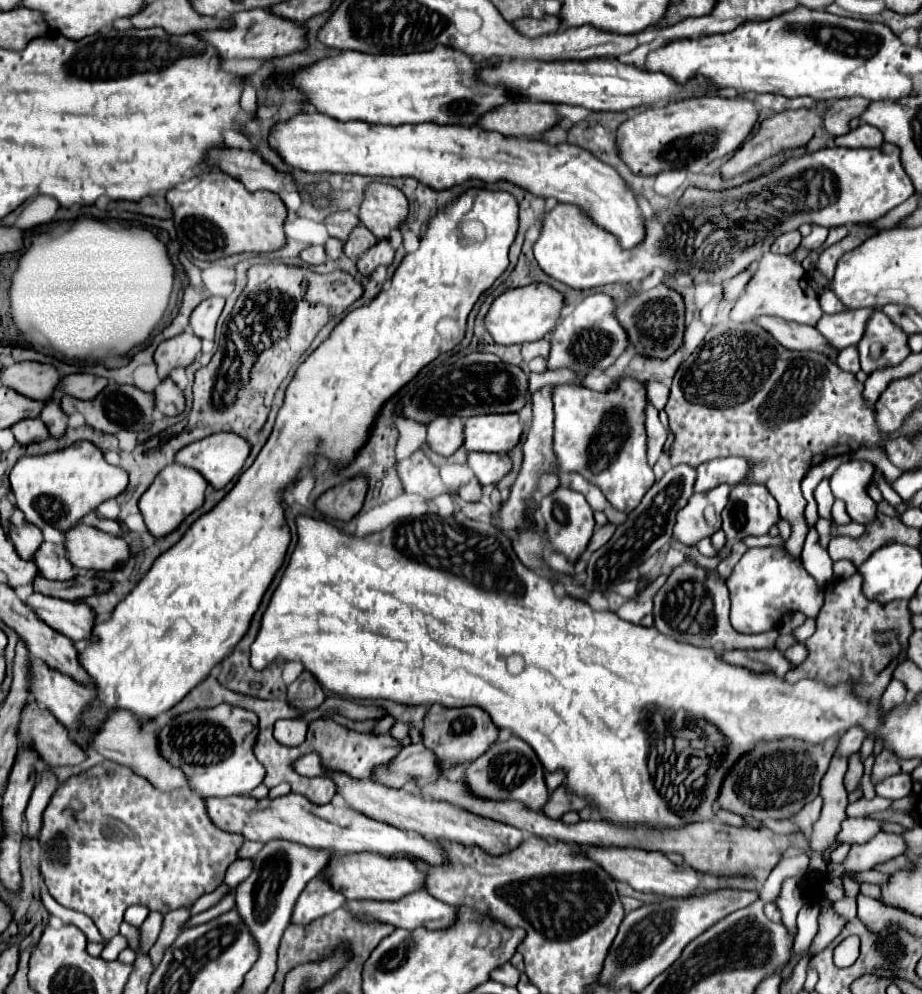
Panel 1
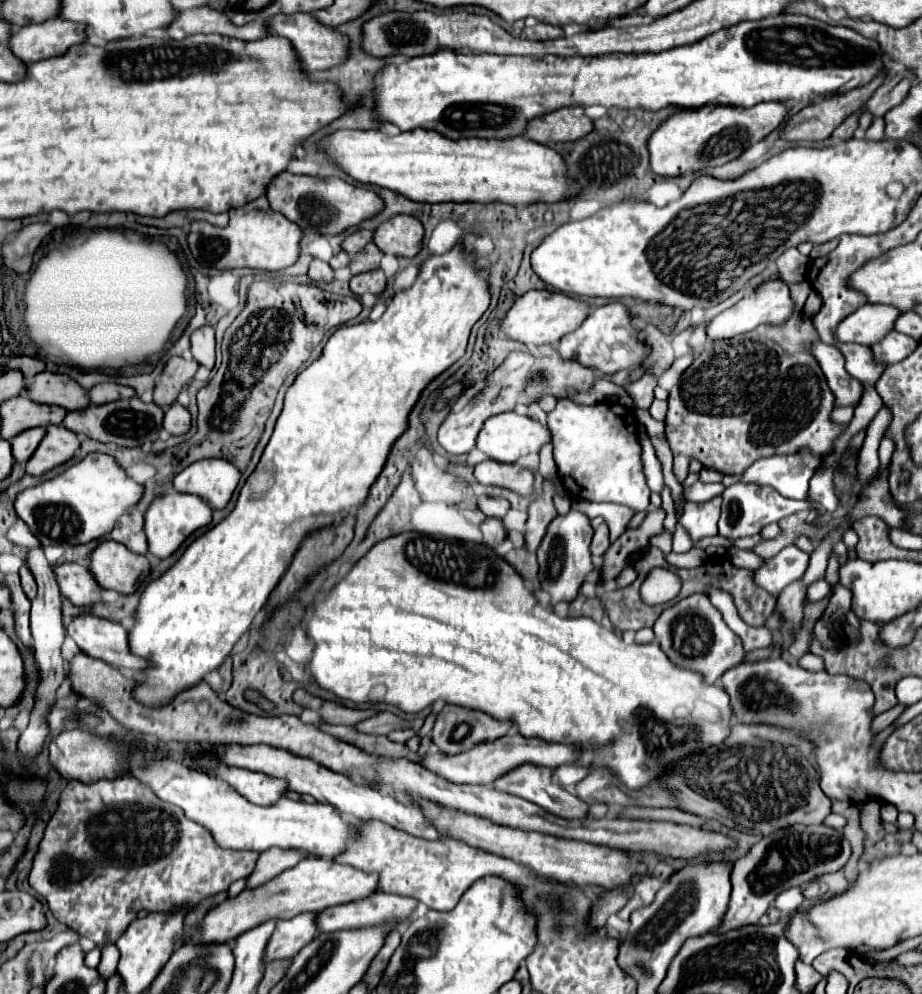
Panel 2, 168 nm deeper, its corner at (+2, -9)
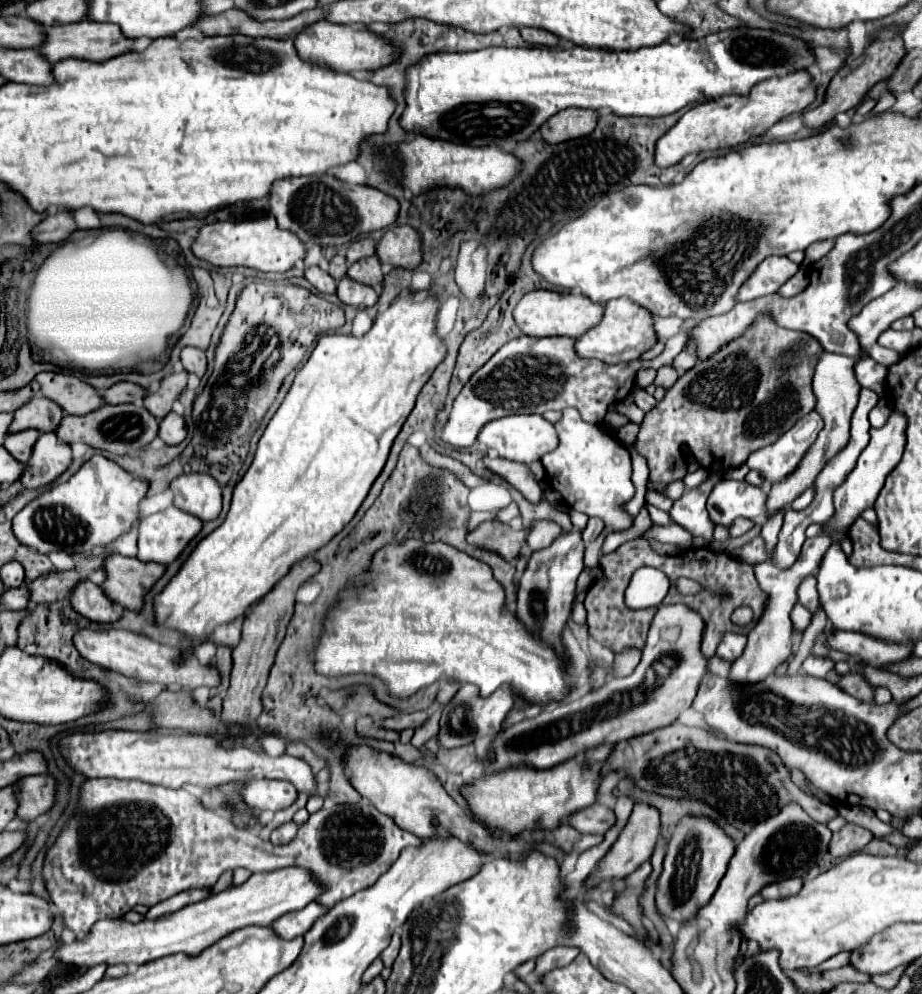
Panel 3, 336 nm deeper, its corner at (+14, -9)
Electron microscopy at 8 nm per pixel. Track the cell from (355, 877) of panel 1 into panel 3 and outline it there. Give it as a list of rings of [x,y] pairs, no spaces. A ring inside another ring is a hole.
[[[285,867],[269,873],[255,873],[239,887],[229,887],[213,897],[207,897],[199,903],[191,903],[177,913],[163,915],[155,921],[141,921],[133,925],[121,919],[105,919],[97,923],[83,941],[61,945],[55,957],[57,961],[67,965],[93,967],[97,963],[141,965],[173,953],[199,955],[205,947],[217,943],[221,937],[241,927],[271,925],[281,915],[303,909],[307,903],[319,899],[323,891],[325,885],[321,883],[321,879],[317,879],[317,875],[313,875],[313,871],[305,867]]]

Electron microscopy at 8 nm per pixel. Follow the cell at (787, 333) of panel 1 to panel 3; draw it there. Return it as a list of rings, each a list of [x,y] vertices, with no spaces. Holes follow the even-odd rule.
[[[827,351],[823,355],[819,355],[815,375],[813,375],[813,393],[817,397],[815,411],[823,417],[825,427],[819,433],[813,447],[809,449],[809,453],[805,455],[805,459],[801,461],[801,465],[797,467],[797,471],[793,471],[793,475],[789,475],[787,479],[783,479],[781,483],[775,483],[771,487],[769,501],[767,501],[769,513],[775,513],[775,511],[791,505],[791,501],[795,497],[799,497],[805,489],[809,489],[813,485],[815,477],[825,467],[825,463],[847,445],[847,441],[849,441],[849,421],[851,421],[851,415],[853,415],[853,411],[859,403],[859,391],[861,391],[861,385],[857,383],[855,375],[853,375],[853,363],[855,361],[847,359],[845,355],[835,355],[835,353],[827,353]]]

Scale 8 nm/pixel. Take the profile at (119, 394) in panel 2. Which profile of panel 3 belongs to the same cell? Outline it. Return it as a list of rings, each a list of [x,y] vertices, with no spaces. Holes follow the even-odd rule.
[[[115,383],[101,391],[101,397],[105,403],[119,405],[119,403],[139,403],[145,397],[145,389],[141,389],[135,383]]]

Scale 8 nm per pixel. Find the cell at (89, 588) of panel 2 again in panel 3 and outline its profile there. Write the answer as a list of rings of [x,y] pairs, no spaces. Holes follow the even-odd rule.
[[[79,581],[67,595],[71,607],[81,613],[83,617],[97,621],[97,623],[113,623],[117,621],[121,615],[117,615],[117,611],[113,609],[113,603],[109,601],[107,605],[107,597],[103,593],[103,589],[91,581]]]

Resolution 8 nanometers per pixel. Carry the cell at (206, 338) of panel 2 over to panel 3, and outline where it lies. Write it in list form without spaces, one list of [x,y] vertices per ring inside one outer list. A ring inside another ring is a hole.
[[[183,347],[181,351],[181,363],[189,373],[195,373],[197,377],[203,377],[205,367],[207,367],[207,359],[205,359],[205,351],[199,347]]]

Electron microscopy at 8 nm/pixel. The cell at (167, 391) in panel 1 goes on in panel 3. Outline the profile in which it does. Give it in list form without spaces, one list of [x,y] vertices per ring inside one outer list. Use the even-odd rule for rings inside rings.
[[[169,413],[165,415],[165,419],[159,421],[159,437],[167,443],[167,445],[177,445],[185,439],[187,431],[185,431],[185,421],[181,415],[177,413]]]

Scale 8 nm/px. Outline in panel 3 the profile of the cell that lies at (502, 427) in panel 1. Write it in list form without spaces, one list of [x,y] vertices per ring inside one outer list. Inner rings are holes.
[[[507,415],[501,419],[489,421],[477,435],[477,443],[487,445],[489,449],[497,451],[499,457],[505,457],[509,461],[531,463],[541,459],[545,453],[553,451],[559,439],[557,439],[555,427],[549,421],[545,421],[541,415]]]

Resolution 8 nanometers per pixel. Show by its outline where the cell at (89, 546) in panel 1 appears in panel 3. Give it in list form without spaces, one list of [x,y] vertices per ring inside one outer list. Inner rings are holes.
[[[107,555],[105,563],[105,595],[119,603],[121,607],[139,611],[143,605],[143,595],[153,587],[153,583],[163,575],[165,567],[159,563],[143,563],[137,557]]]

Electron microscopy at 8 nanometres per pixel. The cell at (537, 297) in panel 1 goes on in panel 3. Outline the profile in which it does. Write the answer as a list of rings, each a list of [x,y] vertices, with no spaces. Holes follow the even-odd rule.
[[[529,291],[523,295],[523,299],[517,303],[513,311],[513,319],[523,335],[529,337],[579,337],[583,331],[591,329],[593,323],[603,315],[603,305],[593,303],[585,295],[575,293],[557,293],[557,291]]]

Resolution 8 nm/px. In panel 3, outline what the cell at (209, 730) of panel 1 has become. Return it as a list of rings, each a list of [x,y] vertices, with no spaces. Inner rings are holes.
[[[269,779],[247,781],[239,793],[241,793],[241,799],[245,801],[245,805],[249,805],[253,809],[261,809],[261,811],[285,809],[297,797],[297,791],[291,783],[269,781]]]

